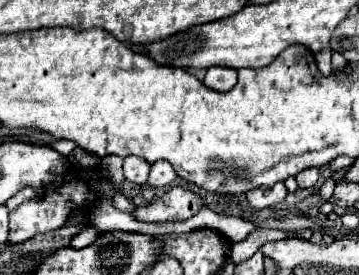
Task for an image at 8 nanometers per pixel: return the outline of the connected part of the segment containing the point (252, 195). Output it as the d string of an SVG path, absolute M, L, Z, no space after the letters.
M278 182L274 186L270 186L270 188L258 188L258 190L246 192L250 206L256 208L256 210L262 210L262 208L268 208L272 204L282 202L286 198L286 194L288 194L288 190L286 190L284 182Z

